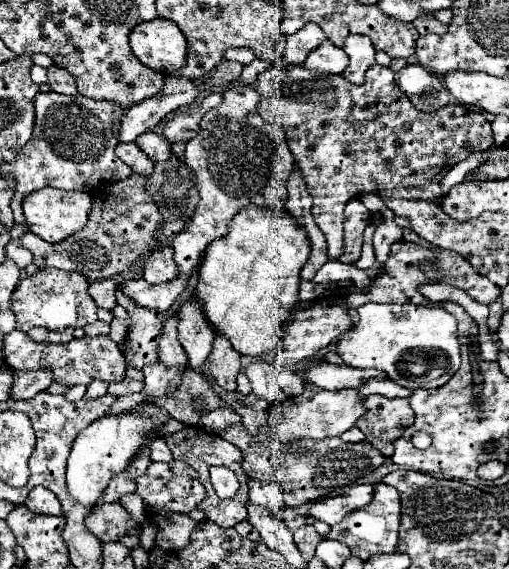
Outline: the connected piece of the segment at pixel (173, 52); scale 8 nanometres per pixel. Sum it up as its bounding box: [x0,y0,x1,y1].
[129,20,187,76]

